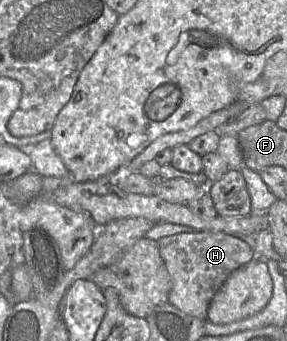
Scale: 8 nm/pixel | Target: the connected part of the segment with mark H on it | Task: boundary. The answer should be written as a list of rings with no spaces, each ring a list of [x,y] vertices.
[[[218,231],[176,233],[160,238],[157,243],[172,280],[168,303],[190,316],[204,320],[207,320],[213,296],[228,276],[256,258],[256,253],[244,240]]]

